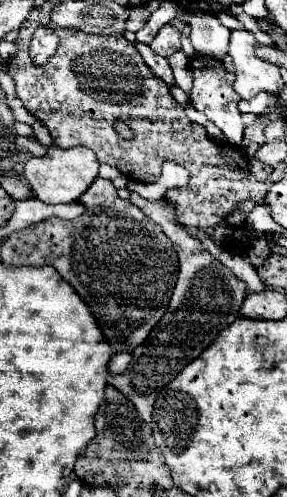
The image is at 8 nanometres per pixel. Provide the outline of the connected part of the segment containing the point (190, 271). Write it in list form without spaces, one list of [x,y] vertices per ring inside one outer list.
[[[131,193],[129,201],[157,225],[161,225],[163,233],[171,239],[179,255],[179,277],[167,313],[149,333],[147,341],[143,341],[143,345],[133,351],[133,363],[129,363],[127,371],[113,377],[111,381],[129,401],[133,401],[139,415],[145,421],[151,421],[153,403],[159,395],[157,391],[161,391],[171,379],[175,379],[181,369],[191,363],[191,359],[199,357],[211,345],[211,341],[215,341],[217,335],[239,317],[239,309],[247,295],[247,285],[237,279],[227,267],[223,267],[215,257],[211,257],[211,253],[203,251],[201,241],[197,241],[187,233],[183,225],[177,223],[175,205],[171,201],[147,201],[137,193]]]

